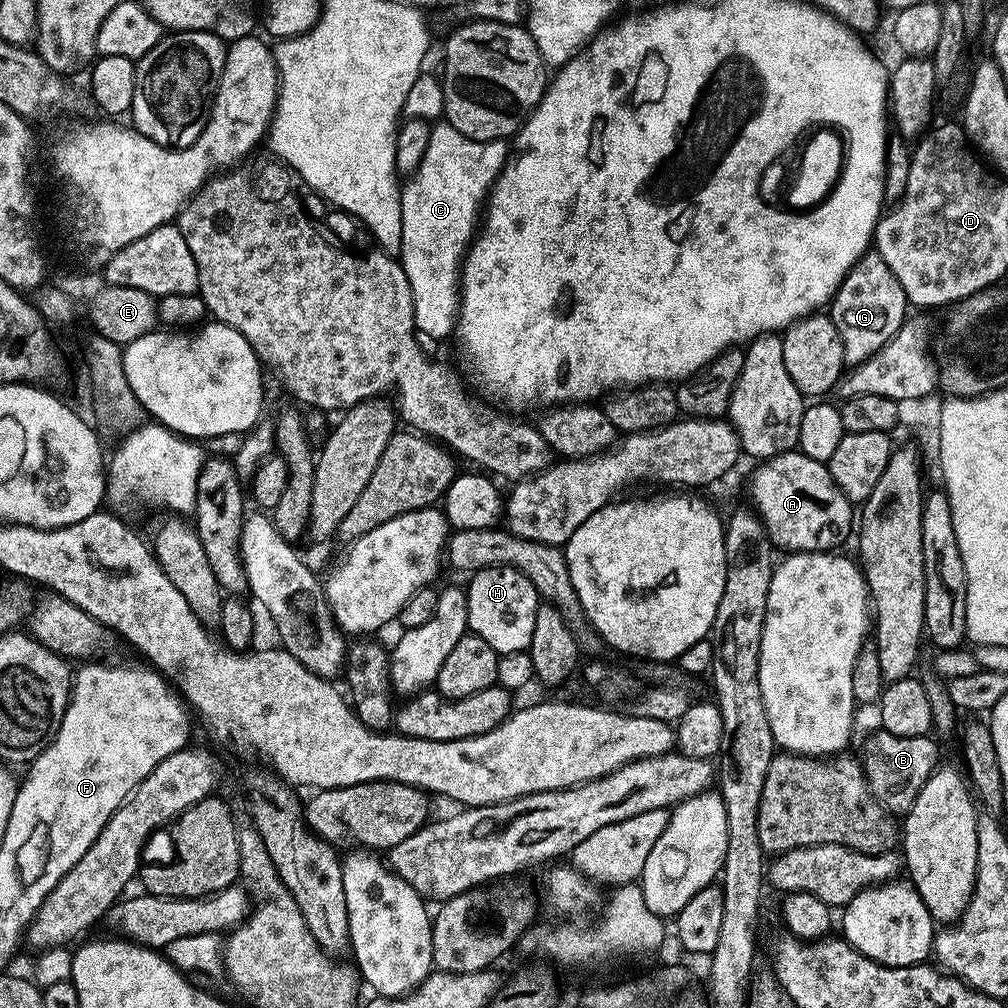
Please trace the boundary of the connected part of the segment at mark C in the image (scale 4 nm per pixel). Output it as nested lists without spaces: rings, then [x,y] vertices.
[[[436,122],[431,125],[432,133],[430,134],[430,142],[426,145],[426,154],[422,154],[422,162],[416,167],[415,172],[407,177],[408,185],[405,183],[400,189],[400,205],[402,206],[402,246],[400,247],[400,255],[398,257],[402,270],[406,274],[406,282],[410,282],[410,295],[414,298],[414,322],[416,323],[416,331],[421,337],[429,336],[432,340],[444,340],[453,335],[456,327],[456,318],[460,311],[460,269],[464,263],[464,254],[468,251],[469,244],[474,239],[474,233],[478,228],[478,221],[482,216],[482,205],[487,201],[488,194],[492,190],[492,183],[500,176],[500,172],[504,168],[504,163],[508,161],[509,145],[503,140],[475,140],[474,138],[466,138],[466,134],[458,134],[458,130],[454,130],[454,126],[450,126],[447,122]]]

